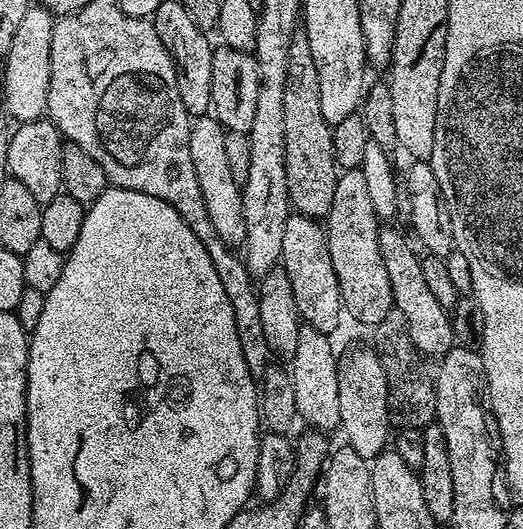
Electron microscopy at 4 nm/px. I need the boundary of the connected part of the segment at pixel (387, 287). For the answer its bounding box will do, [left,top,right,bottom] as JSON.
[323,169,394,325]

